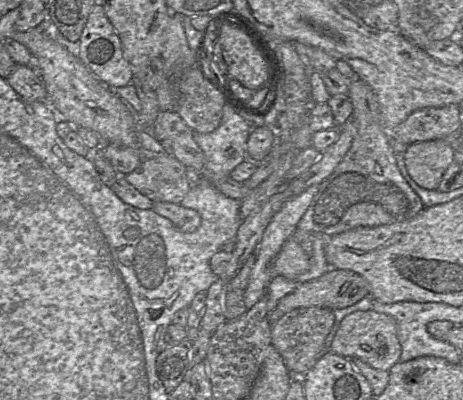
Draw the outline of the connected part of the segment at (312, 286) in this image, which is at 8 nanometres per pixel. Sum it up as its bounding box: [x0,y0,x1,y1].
[268,268,371,324]

